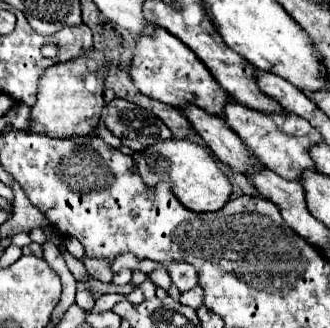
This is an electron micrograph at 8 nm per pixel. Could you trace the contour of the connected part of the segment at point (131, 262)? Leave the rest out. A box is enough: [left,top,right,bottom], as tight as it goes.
[111,252,141,273]

